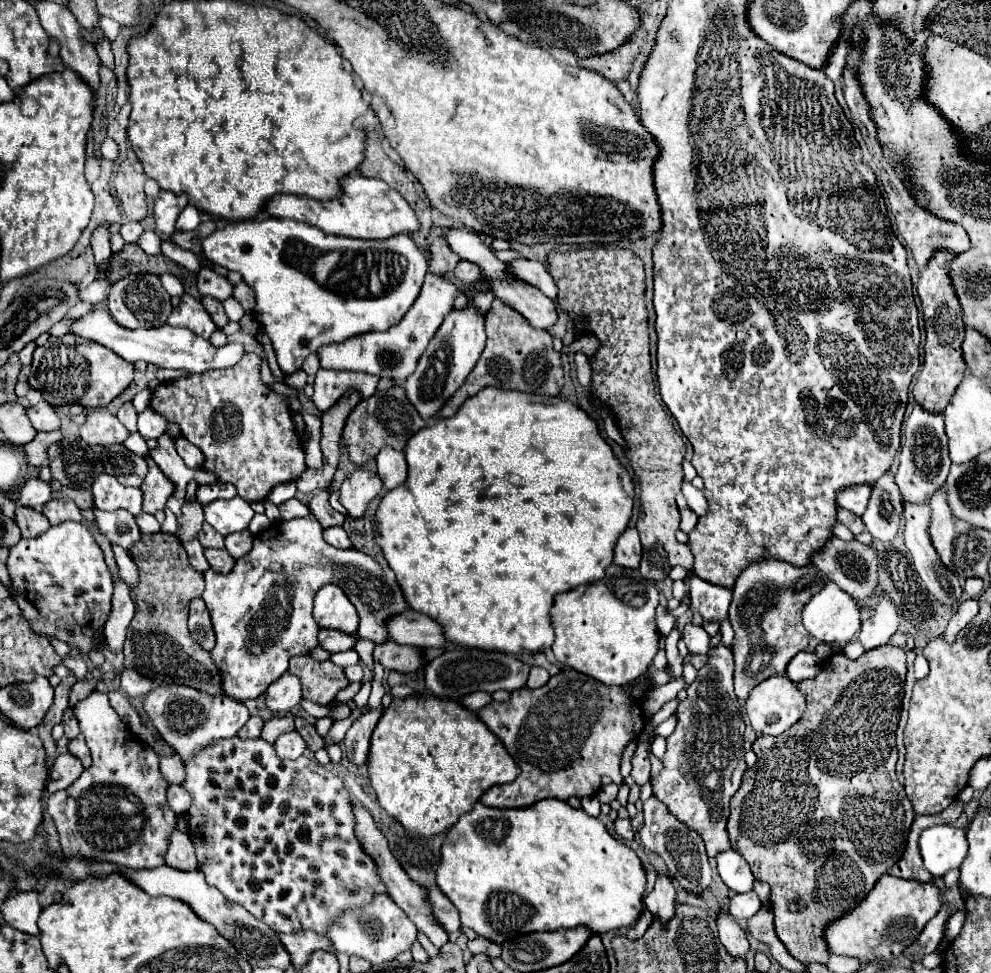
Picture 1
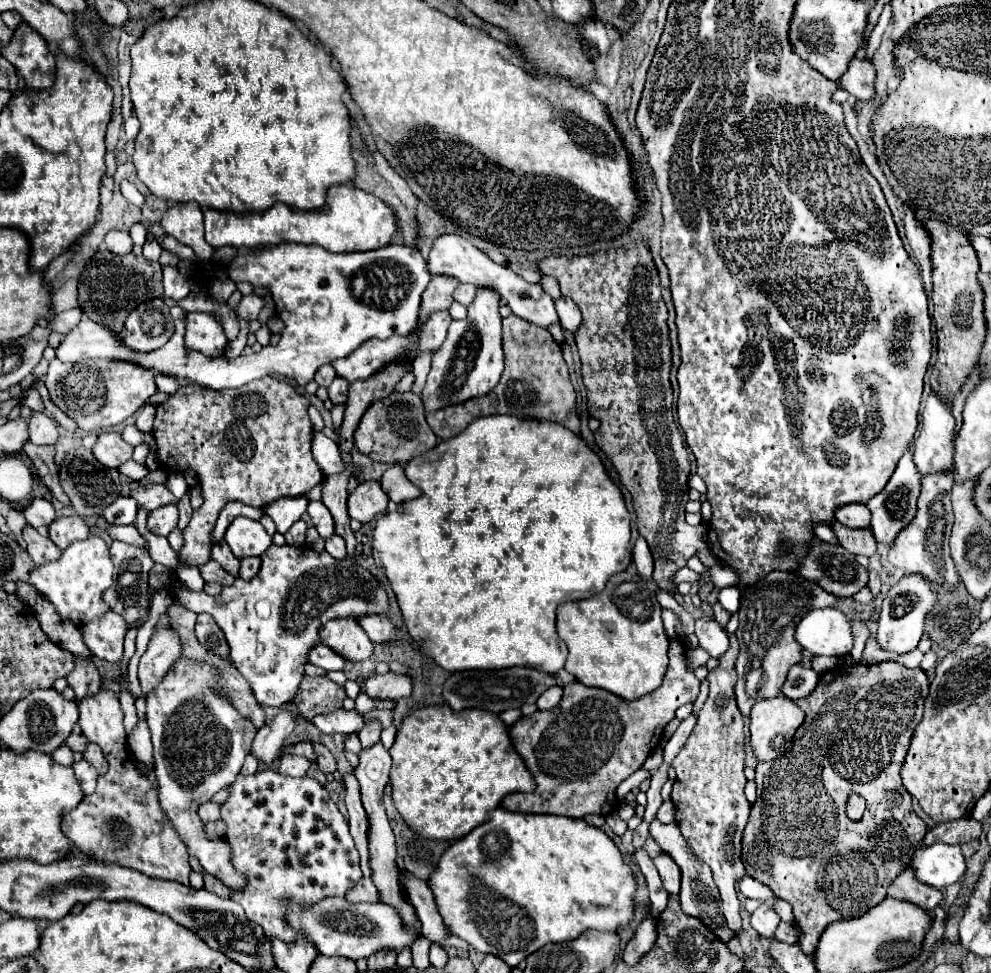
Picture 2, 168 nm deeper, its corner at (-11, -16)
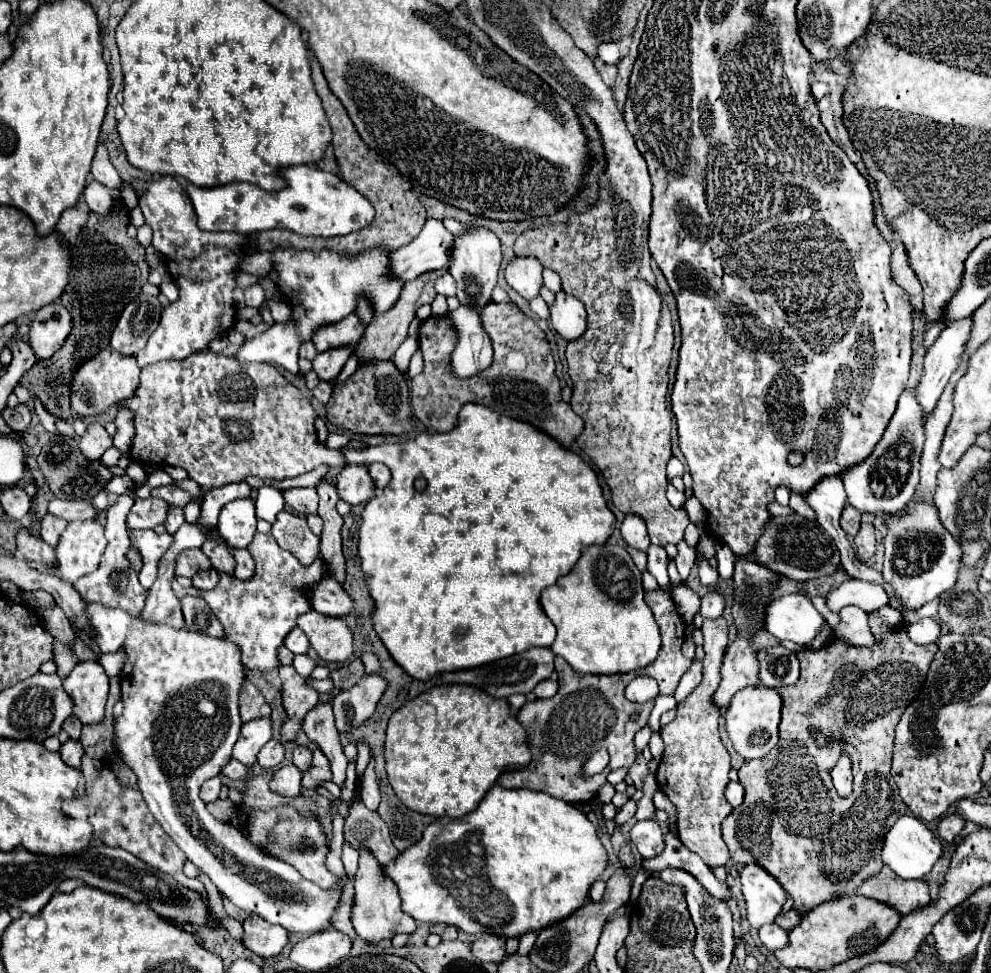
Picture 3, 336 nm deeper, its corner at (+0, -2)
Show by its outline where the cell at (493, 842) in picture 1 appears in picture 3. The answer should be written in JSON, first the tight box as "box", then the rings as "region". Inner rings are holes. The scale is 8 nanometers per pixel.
{"box":[382,784,606,938],"region":[[[496,784],[484,796],[484,800],[480,802],[480,806],[474,812],[466,814],[464,818],[450,818],[450,816],[436,818],[424,830],[424,836],[416,844],[408,846],[404,852],[400,852],[392,862],[384,864],[382,866],[382,872],[384,872],[384,876],[388,876],[396,884],[398,894],[402,898],[402,912],[410,914],[414,920],[418,920],[418,922],[454,924],[456,928],[460,928],[466,934],[476,934],[476,932],[494,934],[496,932],[500,936],[512,938],[512,936],[520,936],[520,934],[524,934],[528,930],[546,928],[552,922],[558,922],[558,920],[568,918],[574,910],[578,910],[584,904],[584,898],[586,898],[586,892],[588,892],[590,884],[602,874],[604,868],[606,868],[606,850],[604,850],[602,842],[598,840],[598,834],[596,834],[594,824],[578,808],[574,808],[572,804],[568,804],[564,800],[556,800],[550,794],[544,794],[544,792],[530,792],[526,788],[508,790],[508,788],[502,788],[502,786]]]}

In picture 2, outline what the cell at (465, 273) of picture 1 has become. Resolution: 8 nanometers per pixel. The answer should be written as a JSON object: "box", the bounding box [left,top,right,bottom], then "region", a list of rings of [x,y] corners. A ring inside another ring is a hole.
{"box":[455,284,477,306],"region":[[[459,284],[459,288],[455,290],[455,300],[469,306],[473,300],[475,300],[475,294],[477,294],[477,288],[471,286],[471,284]]]}

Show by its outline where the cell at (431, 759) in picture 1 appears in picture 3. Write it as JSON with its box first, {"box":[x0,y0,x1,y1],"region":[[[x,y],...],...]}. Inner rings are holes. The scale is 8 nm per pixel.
{"box":[384,684,532,816],"region":[[[468,684],[434,686],[396,710],[388,720],[384,752],[386,772],[396,796],[400,796],[410,810],[430,816],[464,816],[476,810],[480,800],[494,786],[500,772],[506,772],[512,766],[526,768],[532,760],[526,730],[516,720],[514,712],[510,714],[508,700],[494,698]]]}

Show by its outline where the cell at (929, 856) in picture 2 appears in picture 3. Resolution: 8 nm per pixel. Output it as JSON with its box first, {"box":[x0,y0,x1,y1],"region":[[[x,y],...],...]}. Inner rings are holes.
{"box":[882,814,942,878],"region":[[[904,814],[896,820],[896,824],[890,828],[890,832],[884,840],[882,862],[886,866],[890,866],[900,878],[924,878],[932,870],[932,866],[936,864],[940,854],[942,854],[942,844],[932,834],[932,830],[928,830],[924,826],[924,822],[918,820],[916,816]]]}

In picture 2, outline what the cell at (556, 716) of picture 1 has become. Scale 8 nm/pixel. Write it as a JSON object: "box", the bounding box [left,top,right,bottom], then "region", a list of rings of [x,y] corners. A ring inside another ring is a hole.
{"box":[501,640,699,818],"region":[[[671,640],[663,684],[639,700],[627,702],[607,690],[589,688],[579,682],[567,684],[563,690],[563,698],[555,708],[537,710],[529,718],[519,718],[509,728],[513,748],[537,784],[529,794],[505,798],[501,806],[509,812],[561,814],[571,818],[615,812],[619,806],[615,788],[637,772],[645,758],[659,746],[663,728],[675,718],[675,710],[697,698],[699,680],[685,670],[683,642]]]}

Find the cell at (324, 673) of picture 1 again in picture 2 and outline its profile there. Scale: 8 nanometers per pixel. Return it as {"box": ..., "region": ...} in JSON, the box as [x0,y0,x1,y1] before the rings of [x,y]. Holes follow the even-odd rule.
{"box":[293,676,345,720],"region":[[[305,676],[299,684],[299,690],[293,698],[299,714],[307,720],[311,720],[317,714],[329,714],[343,706],[345,700],[345,688],[335,684],[329,678],[311,678]]]}

